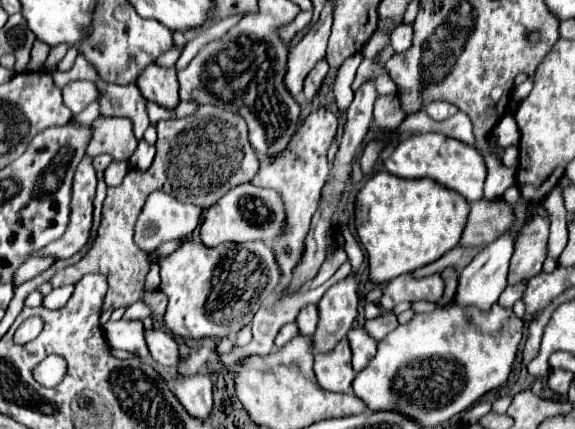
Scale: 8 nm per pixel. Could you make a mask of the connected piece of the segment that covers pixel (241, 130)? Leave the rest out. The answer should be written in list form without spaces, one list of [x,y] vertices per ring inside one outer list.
[[[199,106],[197,114],[187,118],[173,118],[157,122],[157,154],[149,170],[131,168],[121,186],[109,188],[103,204],[103,220],[99,226],[99,234],[91,246],[91,250],[73,266],[59,270],[51,278],[55,288],[63,284],[77,284],[87,272],[101,272],[109,280],[109,290],[105,296],[105,310],[129,306],[137,300],[147,302],[155,314],[163,318],[167,310],[167,296],[161,290],[145,292],[145,276],[153,262],[157,262],[155,252],[147,254],[133,242],[133,228],[137,216],[143,210],[147,196],[155,190],[163,190],[177,200],[197,204],[201,208],[209,208],[223,194],[233,190],[243,182],[251,182],[251,178],[259,170],[259,158],[249,144],[247,124],[239,114],[217,106]]]

